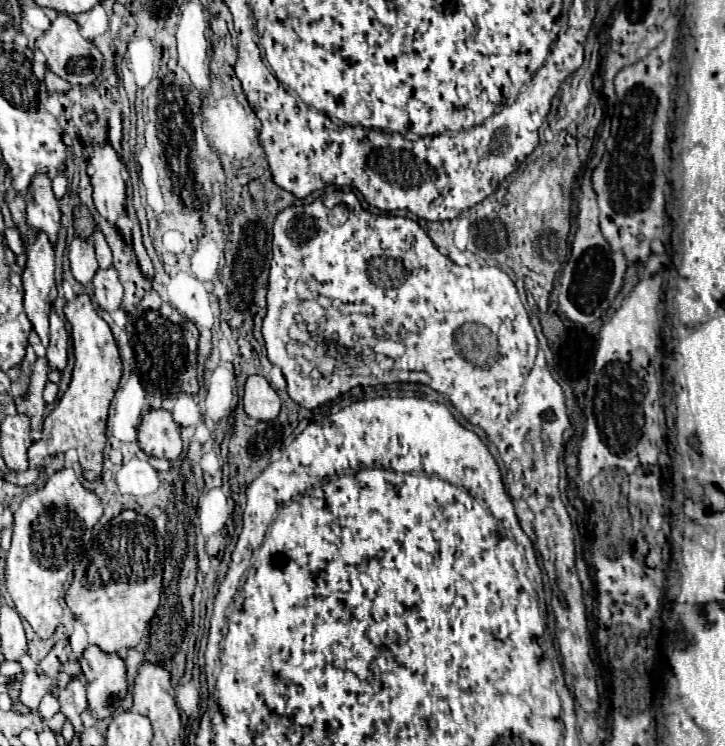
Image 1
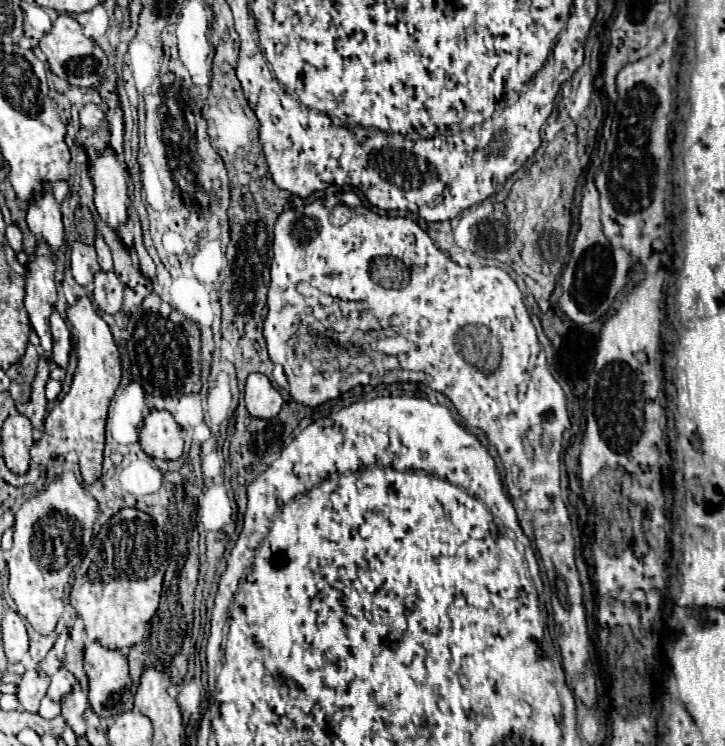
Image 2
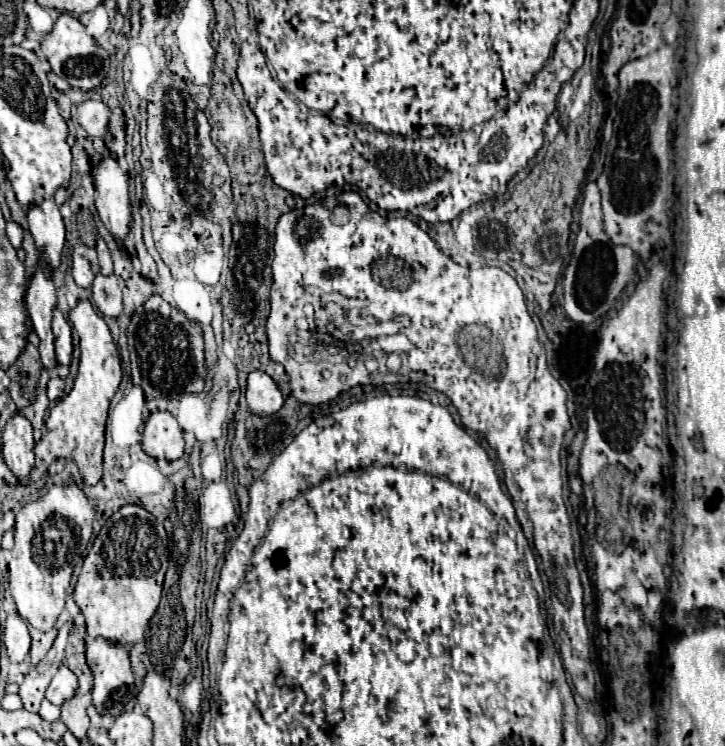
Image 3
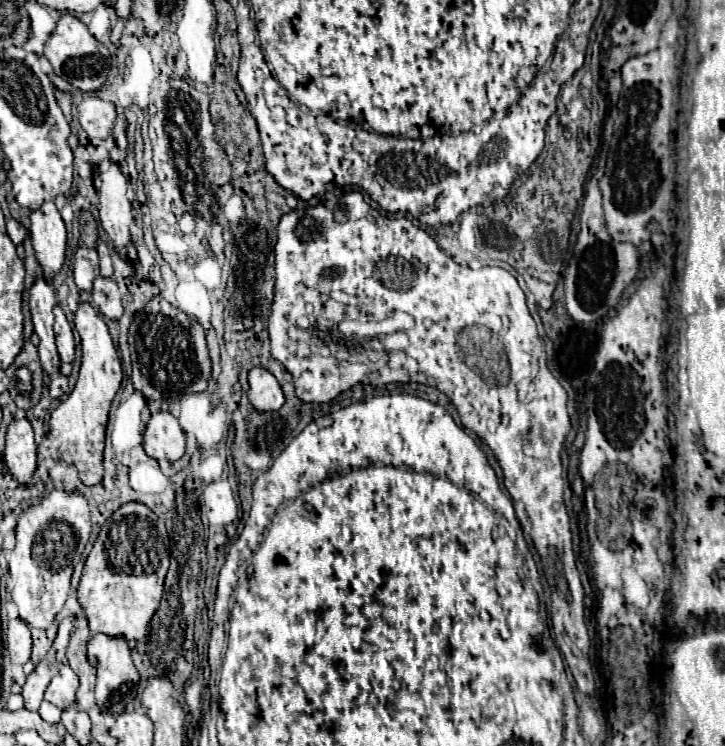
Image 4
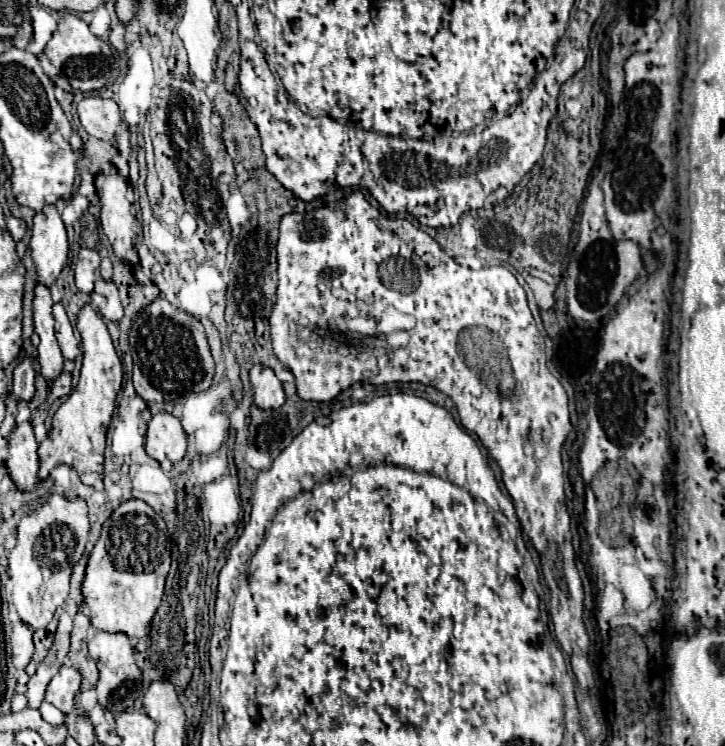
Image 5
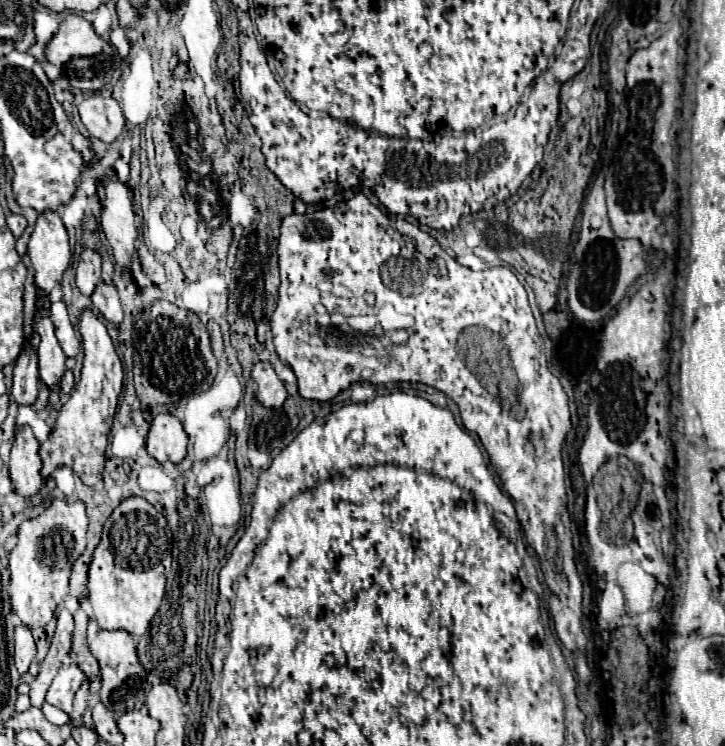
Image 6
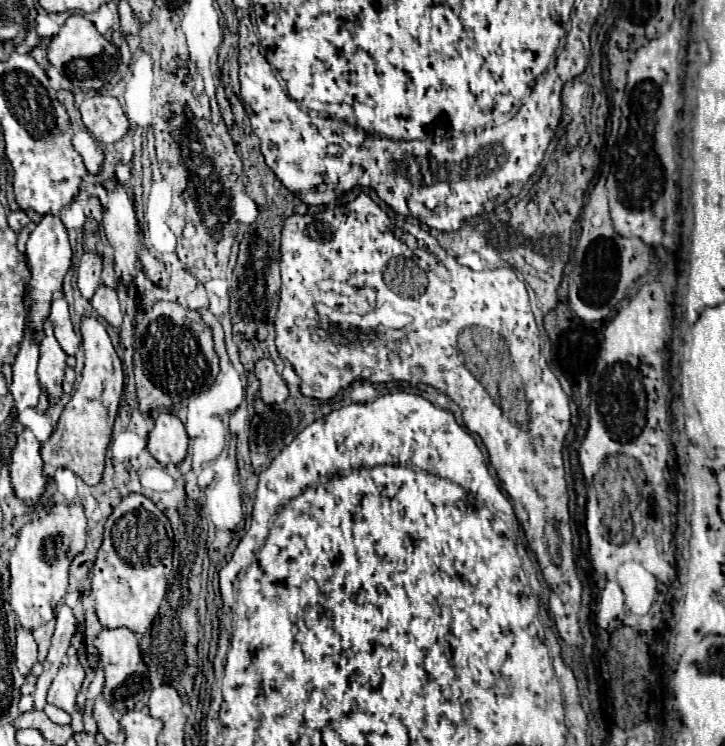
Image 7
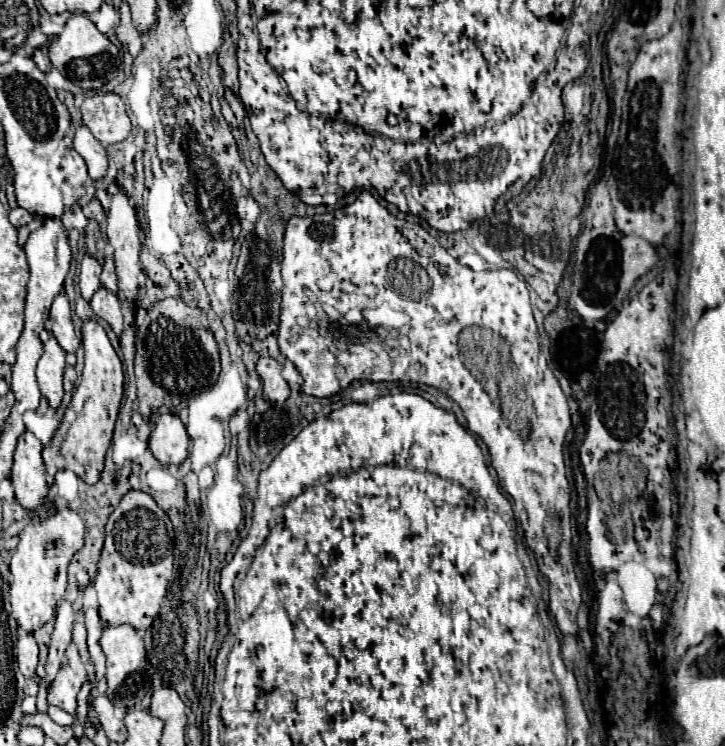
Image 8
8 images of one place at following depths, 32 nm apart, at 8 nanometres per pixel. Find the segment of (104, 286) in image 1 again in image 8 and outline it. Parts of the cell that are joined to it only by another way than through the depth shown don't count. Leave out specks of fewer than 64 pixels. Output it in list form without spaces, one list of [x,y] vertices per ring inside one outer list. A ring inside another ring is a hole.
[[[100,288],[94,298],[90,300],[90,306],[98,318],[110,324],[114,334],[122,334],[122,312],[120,312],[120,302],[118,296],[108,292],[106,288]]]

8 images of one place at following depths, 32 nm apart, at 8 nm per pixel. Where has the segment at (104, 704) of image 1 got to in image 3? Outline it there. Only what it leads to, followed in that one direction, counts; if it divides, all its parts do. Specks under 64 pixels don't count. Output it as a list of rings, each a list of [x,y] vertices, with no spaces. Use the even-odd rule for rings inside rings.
[[[98,636],[88,642],[86,660],[88,660],[88,666],[94,674],[92,700],[94,700],[96,710],[100,714],[118,716],[122,712],[122,708],[126,706],[126,702],[130,702],[136,696],[136,678],[134,678],[134,672],[130,666],[130,656],[128,656],[126,646],[116,644],[116,642],[108,642],[106,638]]]

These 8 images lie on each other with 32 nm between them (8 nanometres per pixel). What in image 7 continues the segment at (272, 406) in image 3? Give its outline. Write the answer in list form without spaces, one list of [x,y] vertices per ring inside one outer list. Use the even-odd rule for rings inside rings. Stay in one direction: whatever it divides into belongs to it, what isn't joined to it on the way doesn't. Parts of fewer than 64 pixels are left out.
[[[270,358],[258,360],[254,374],[260,380],[260,396],[266,404],[282,404],[288,398],[288,386]]]

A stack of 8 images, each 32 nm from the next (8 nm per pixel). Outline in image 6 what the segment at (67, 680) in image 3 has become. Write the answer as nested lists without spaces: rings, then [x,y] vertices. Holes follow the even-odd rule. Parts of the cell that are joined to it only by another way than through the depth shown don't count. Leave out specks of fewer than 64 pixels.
[[[74,664],[70,666],[62,666],[52,682],[52,686],[48,688],[48,694],[46,694],[46,702],[64,710],[64,712],[70,712],[72,710],[72,700],[74,700],[74,694],[78,692],[78,688],[82,686],[84,682],[84,672],[80,668],[76,668]]]

